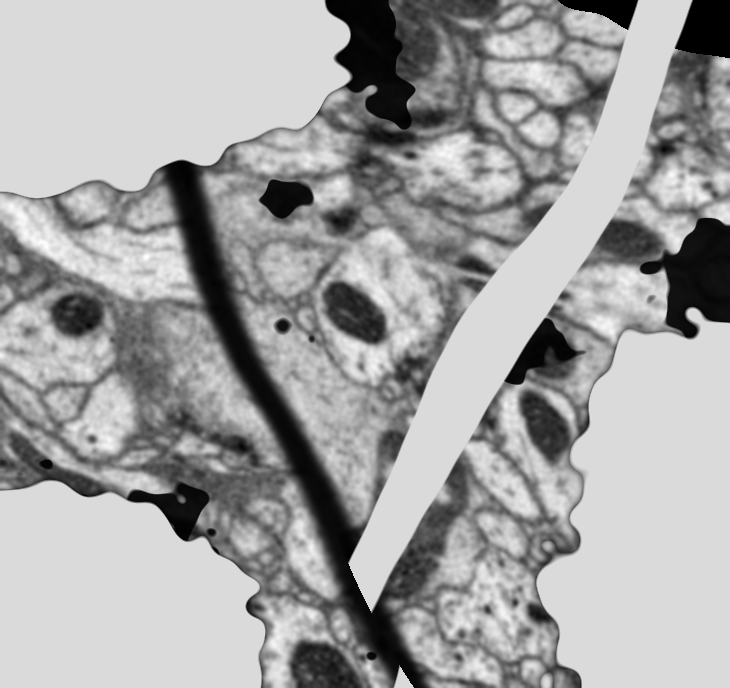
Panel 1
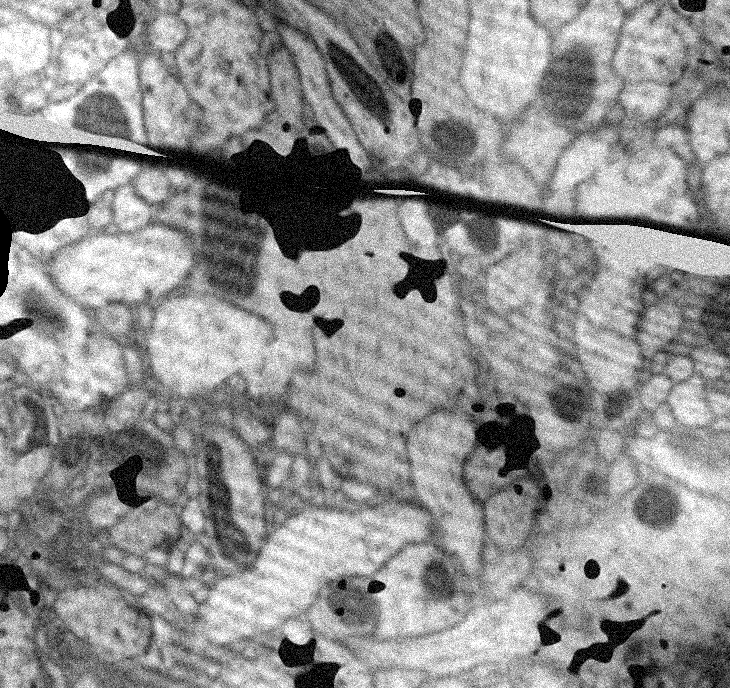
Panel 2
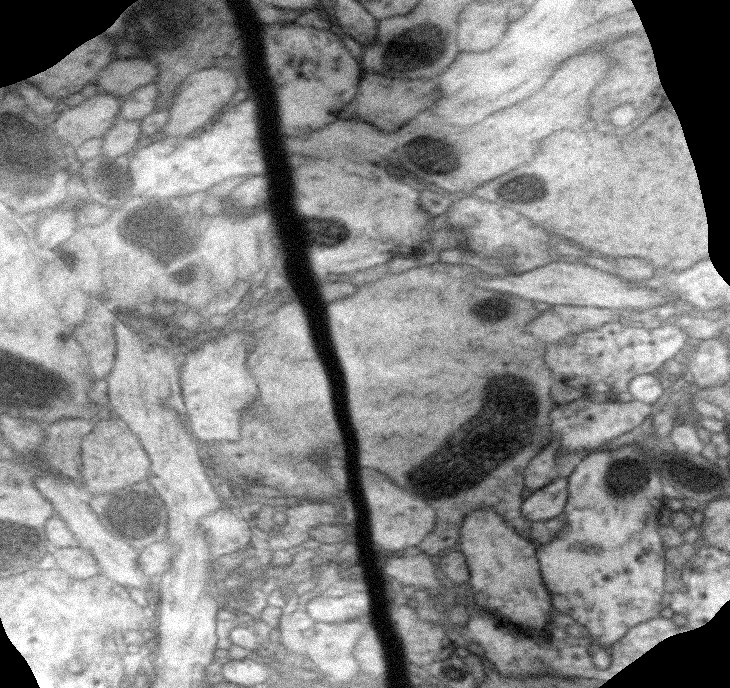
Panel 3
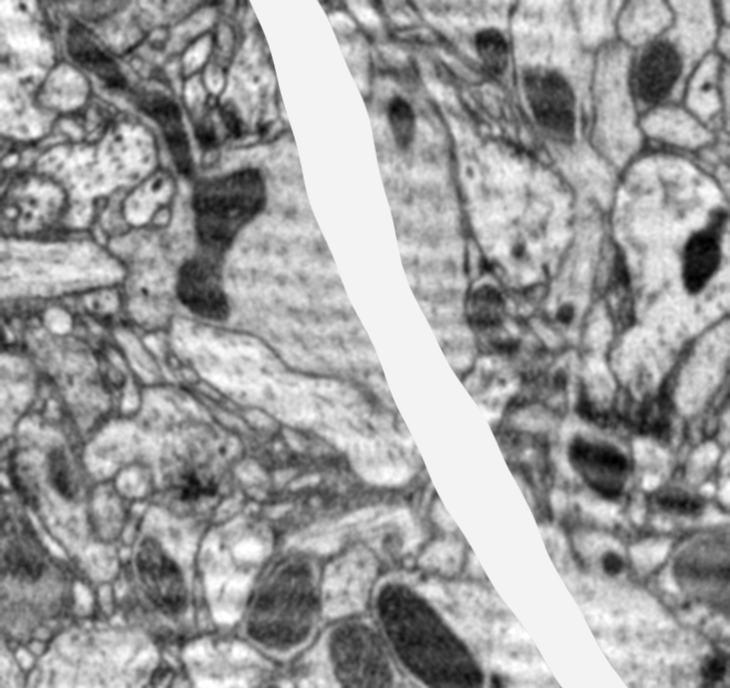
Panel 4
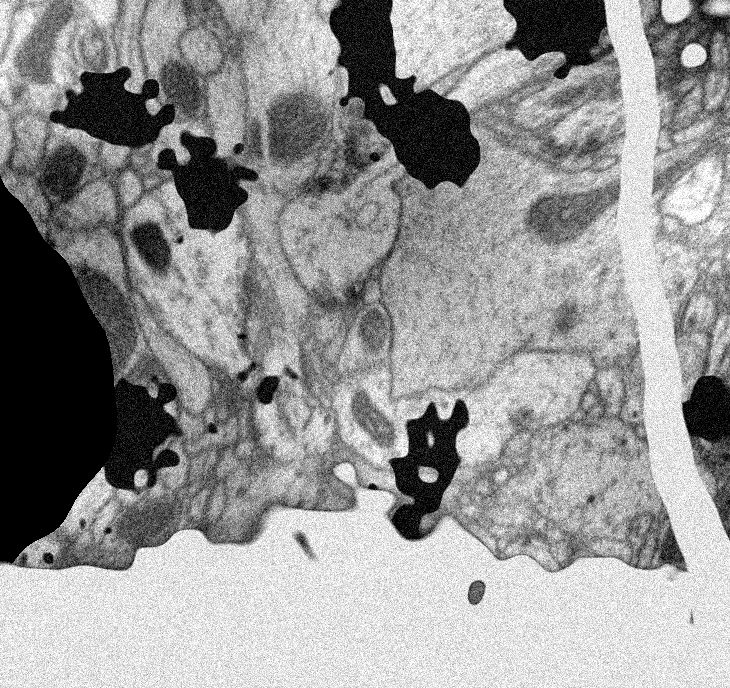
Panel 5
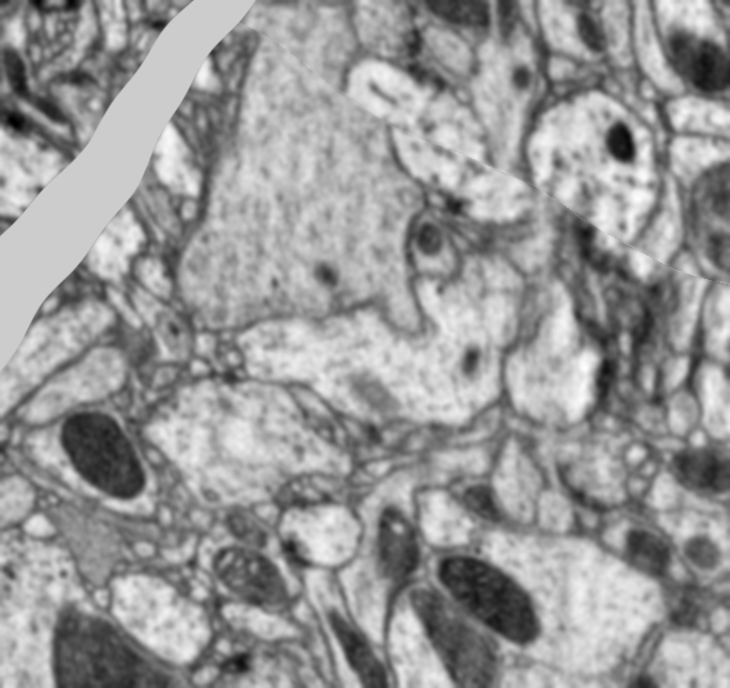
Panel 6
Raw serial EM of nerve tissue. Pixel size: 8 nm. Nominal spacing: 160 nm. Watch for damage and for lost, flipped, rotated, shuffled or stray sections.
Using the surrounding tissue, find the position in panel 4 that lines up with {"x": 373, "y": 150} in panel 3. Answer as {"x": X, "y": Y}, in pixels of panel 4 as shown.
{"x": 577, "y": 173}

